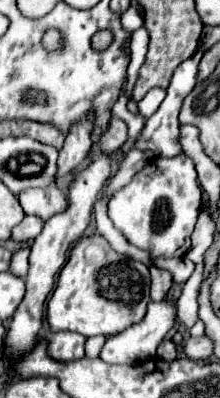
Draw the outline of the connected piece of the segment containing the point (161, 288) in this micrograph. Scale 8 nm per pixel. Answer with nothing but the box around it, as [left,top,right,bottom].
[151,266,173,302]

